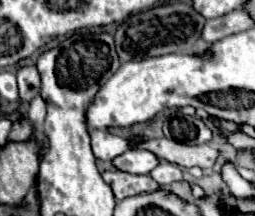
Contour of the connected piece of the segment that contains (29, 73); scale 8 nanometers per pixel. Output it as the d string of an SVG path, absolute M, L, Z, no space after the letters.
M22 66L16 72L18 78L18 90L20 90L20 100L30 102L38 90L40 90L40 74L36 70L36 66Z

